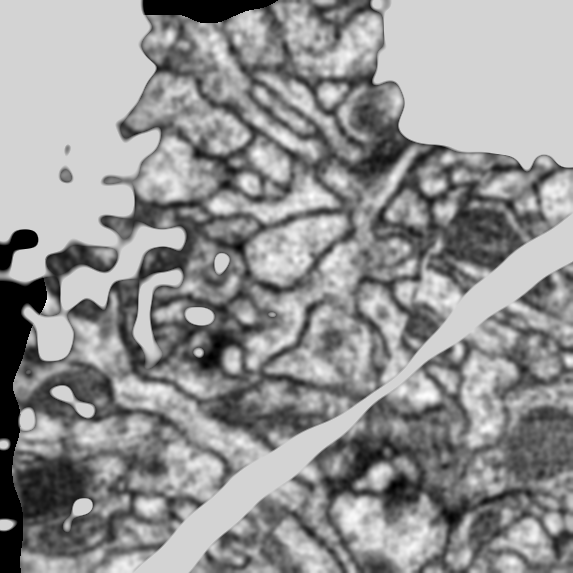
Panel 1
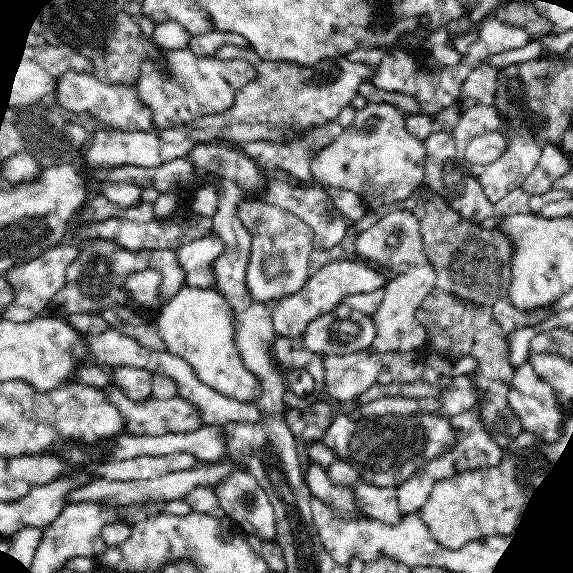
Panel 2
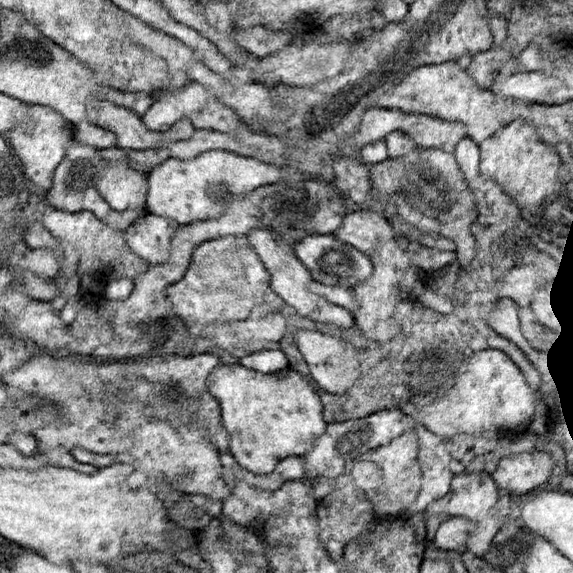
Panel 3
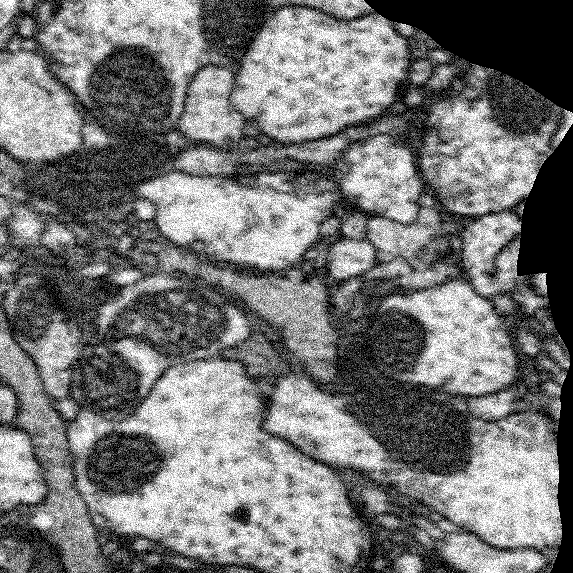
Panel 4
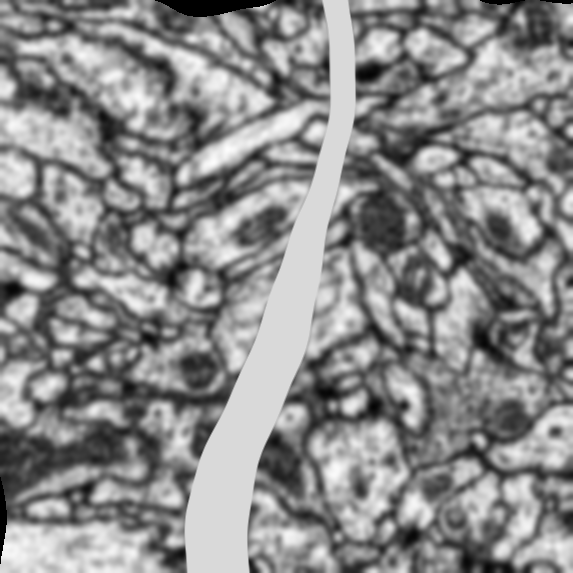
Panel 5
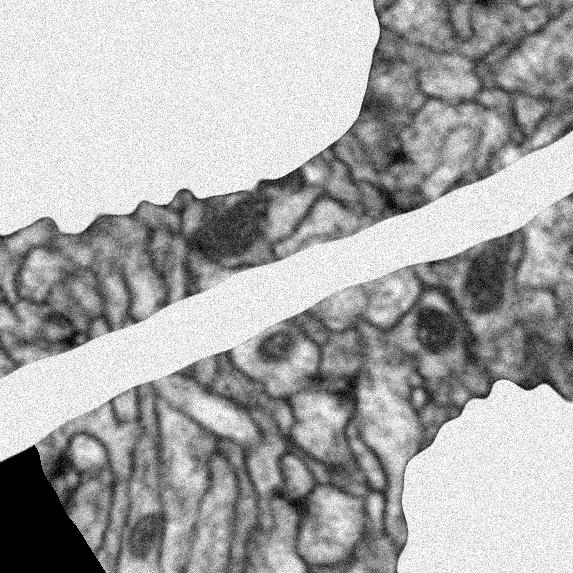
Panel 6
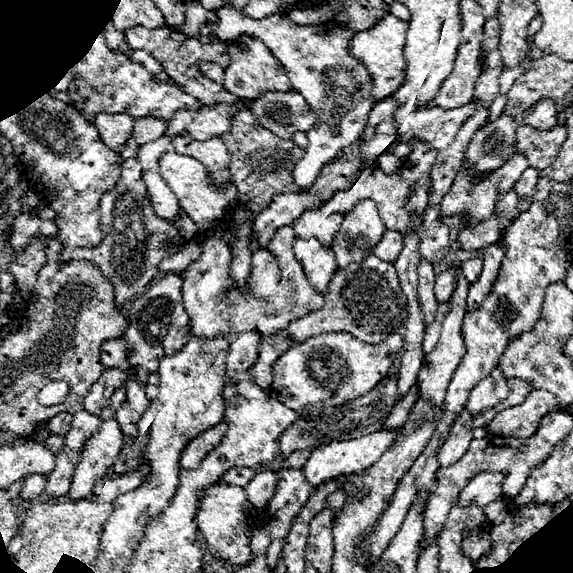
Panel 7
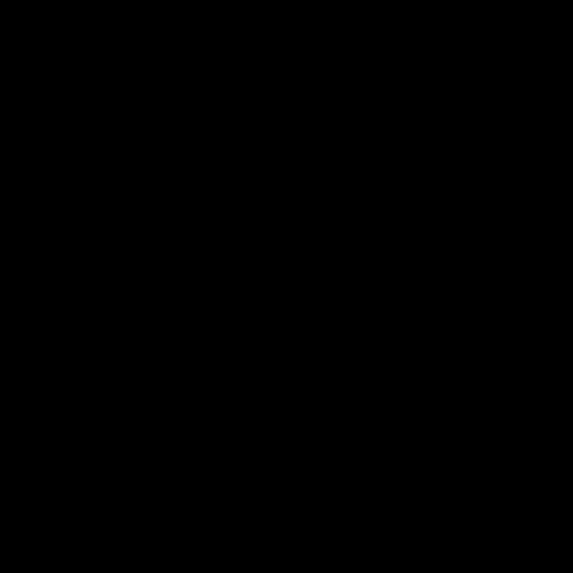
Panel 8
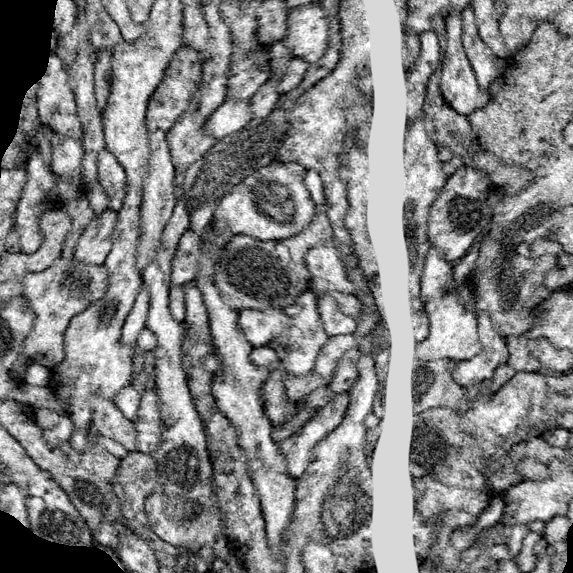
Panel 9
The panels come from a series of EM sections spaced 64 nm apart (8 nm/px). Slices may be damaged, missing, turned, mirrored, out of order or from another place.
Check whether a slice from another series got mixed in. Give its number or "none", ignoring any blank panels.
4

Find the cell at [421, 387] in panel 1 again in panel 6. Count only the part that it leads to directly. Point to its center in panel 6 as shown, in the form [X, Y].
[285, 210]

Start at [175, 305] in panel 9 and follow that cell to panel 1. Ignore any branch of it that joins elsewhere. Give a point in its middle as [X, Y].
[433, 181]

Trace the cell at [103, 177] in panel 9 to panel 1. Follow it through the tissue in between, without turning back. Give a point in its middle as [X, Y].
[329, 94]

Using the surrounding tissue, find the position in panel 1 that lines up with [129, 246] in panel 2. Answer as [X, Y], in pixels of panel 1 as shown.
[182, 300]

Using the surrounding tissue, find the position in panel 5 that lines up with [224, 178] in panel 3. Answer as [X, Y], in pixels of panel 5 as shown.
[277, 206]

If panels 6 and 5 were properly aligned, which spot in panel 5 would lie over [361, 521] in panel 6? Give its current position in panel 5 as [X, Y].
[71, 232]

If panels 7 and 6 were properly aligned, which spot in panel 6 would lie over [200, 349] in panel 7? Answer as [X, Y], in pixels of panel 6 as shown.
[378, 336]

